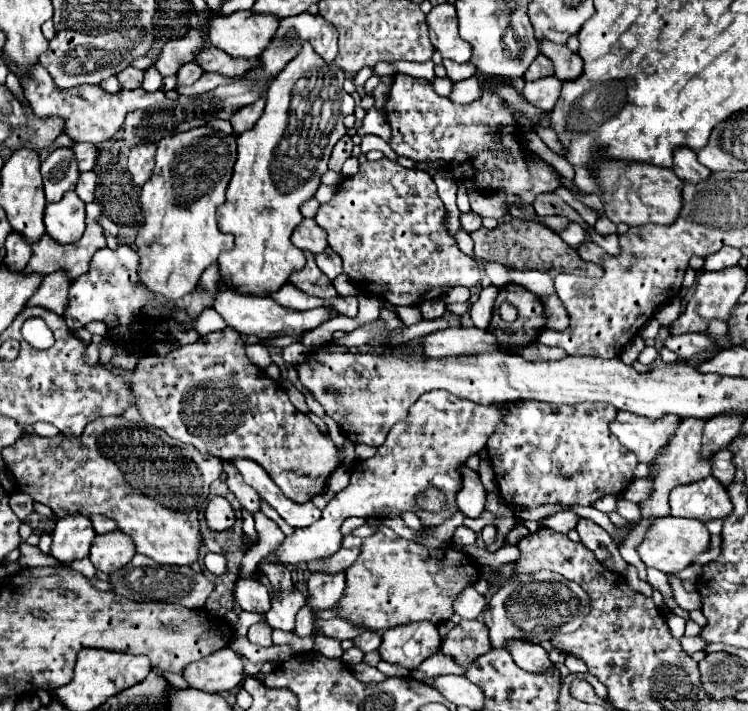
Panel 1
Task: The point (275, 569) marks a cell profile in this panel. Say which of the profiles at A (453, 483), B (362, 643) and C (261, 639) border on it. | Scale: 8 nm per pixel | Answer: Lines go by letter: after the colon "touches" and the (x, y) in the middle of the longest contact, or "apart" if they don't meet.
A: touches (278, 561)
B: apart
C: touches (268, 625)

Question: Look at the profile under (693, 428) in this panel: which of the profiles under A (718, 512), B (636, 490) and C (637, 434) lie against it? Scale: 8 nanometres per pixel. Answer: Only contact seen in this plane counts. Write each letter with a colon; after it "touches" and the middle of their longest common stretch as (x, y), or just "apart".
A: touches (681, 485)
B: touches (650, 492)
C: touches (675, 431)

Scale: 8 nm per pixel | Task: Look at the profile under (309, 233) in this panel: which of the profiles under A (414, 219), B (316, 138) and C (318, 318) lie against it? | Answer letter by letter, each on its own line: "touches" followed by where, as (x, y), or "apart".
A: touches (324, 230)
B: touches (291, 239)
C: apart

